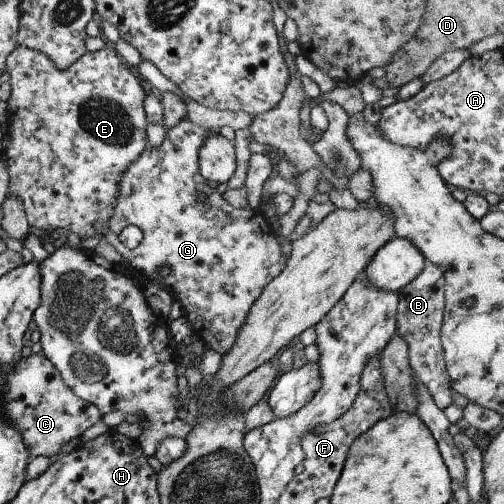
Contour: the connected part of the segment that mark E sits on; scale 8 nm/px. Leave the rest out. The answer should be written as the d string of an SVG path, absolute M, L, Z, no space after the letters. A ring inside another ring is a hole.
M16 44L15 50L10 52L9 56L5 59L5 71L9 75L8 83L10 84L10 96L6 100L8 108L7 118L5 118L5 123L8 127L6 134L7 144L5 144L5 150L3 150L3 156L1 157L9 174L6 196L15 194L15 196L21 200L29 228L41 234L43 237L50 238L58 232L70 230L70 232L77 234L80 240L93 236L104 238L107 234L107 220L109 220L109 216L111 216L111 212L113 212L115 198L117 198L117 192L119 192L119 188L117 188L119 179L123 176L123 172L127 170L127 166L129 166L131 162L135 162L135 160L139 158L139 154L141 154L145 148L145 127L147 126L146 114L143 110L145 84L135 73L134 69L127 69L127 66L120 58L113 45L106 44L97 52L83 53L69 68L57 70L53 62L51 62L45 54L35 52L35 50L29 50L29 48L25 48L25 46ZM97 221L100 221L101 228L95 231L94 224Z

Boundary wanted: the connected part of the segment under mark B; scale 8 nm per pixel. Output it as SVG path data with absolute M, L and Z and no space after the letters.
M425 261L423 270L396 292L398 304L395 314L395 334L403 338L407 345L407 358L410 369L429 392L437 408L443 410L452 404L453 392L448 374L443 364L443 351L440 343L440 328L444 310L444 280L442 269Z

